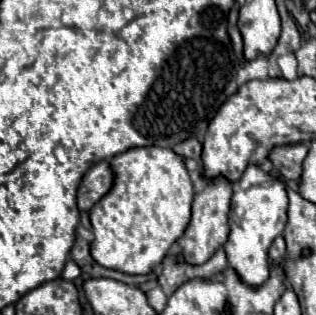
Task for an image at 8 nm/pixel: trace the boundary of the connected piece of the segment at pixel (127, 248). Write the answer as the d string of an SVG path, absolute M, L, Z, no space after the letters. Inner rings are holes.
M133 147L127 149L125 153L111 157L109 165L113 171L113 187L89 211L93 233L95 233L95 239L91 243L91 255L99 265L109 269L117 269L131 275L149 273L155 269L155 265L161 263L169 247L183 235L185 227L189 225L193 183L189 179L183 159L173 149Z

